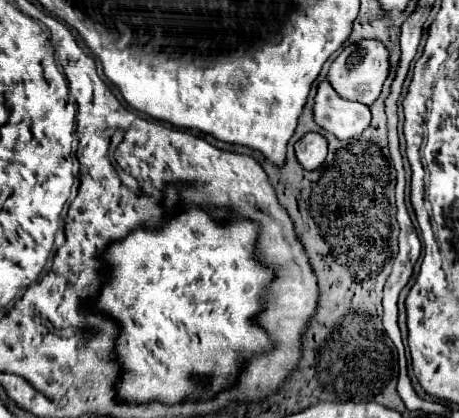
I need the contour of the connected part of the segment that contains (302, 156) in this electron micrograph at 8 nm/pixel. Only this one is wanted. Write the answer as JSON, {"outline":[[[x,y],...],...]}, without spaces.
{"outline":[[[307,133],[303,139],[295,143],[295,155],[305,169],[313,171],[327,157],[327,139],[319,133]]]}

